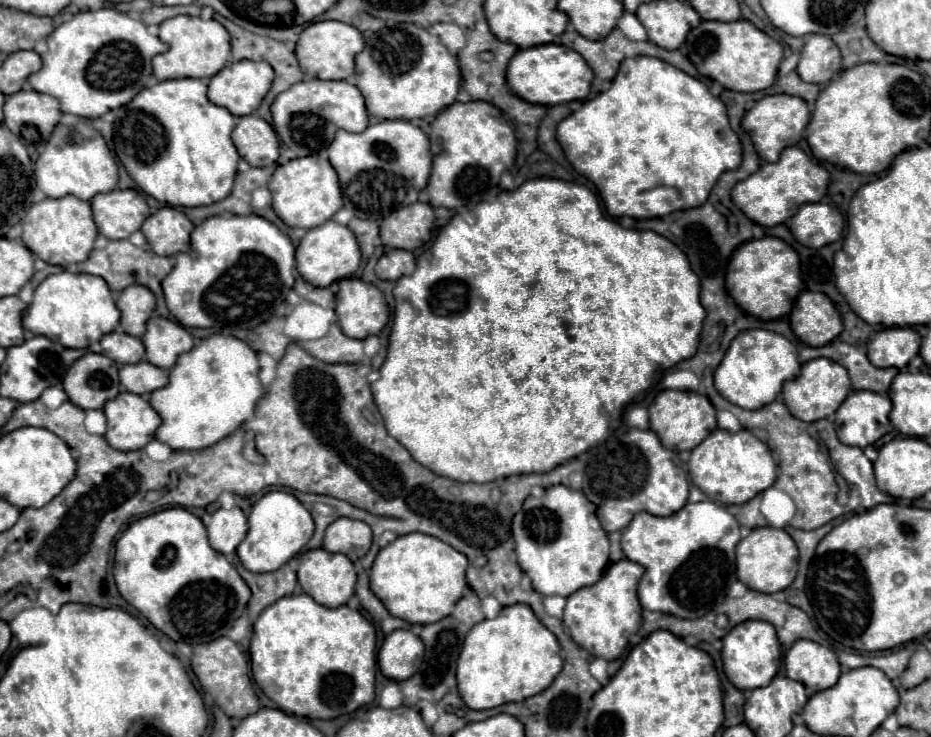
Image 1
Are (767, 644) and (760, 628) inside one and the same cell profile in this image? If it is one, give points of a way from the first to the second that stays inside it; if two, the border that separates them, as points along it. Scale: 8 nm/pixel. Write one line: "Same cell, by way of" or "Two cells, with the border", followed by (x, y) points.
Same cell, by way of (767, 630)

